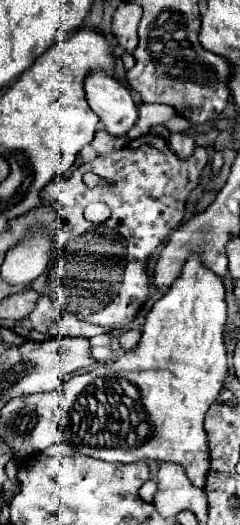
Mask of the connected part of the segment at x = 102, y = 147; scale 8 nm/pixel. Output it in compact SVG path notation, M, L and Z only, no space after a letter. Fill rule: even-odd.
M98 130L94 140L92 140L92 148L98 154L108 154L108 152L116 152L120 150L124 144L128 144L128 138L116 138L116 136L108 136L108 132Z

